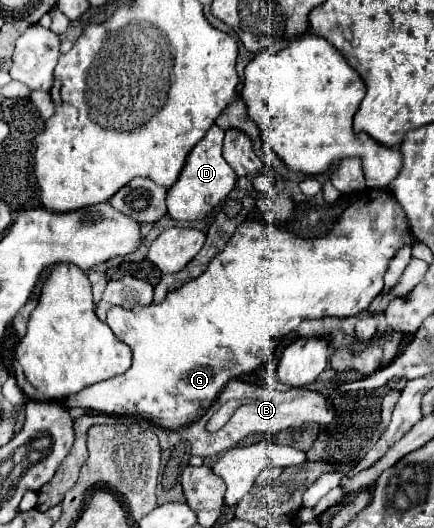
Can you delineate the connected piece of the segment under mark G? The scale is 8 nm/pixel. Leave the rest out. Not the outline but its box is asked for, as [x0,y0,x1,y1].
[60,188,416,430]

